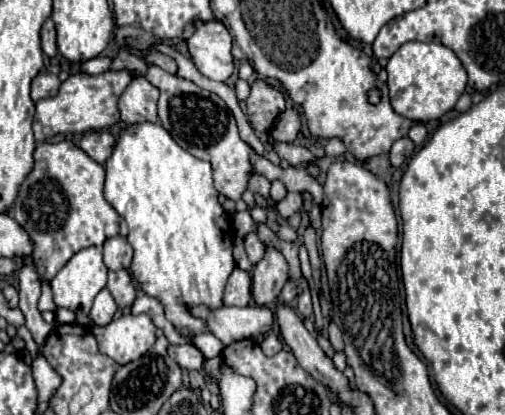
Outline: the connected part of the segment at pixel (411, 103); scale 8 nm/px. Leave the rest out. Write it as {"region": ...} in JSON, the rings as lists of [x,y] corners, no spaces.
{"region":[[[409,41],[389,59],[389,97],[393,109],[411,121],[435,121],[449,113],[467,87],[467,73],[457,55],[441,43]]]}

